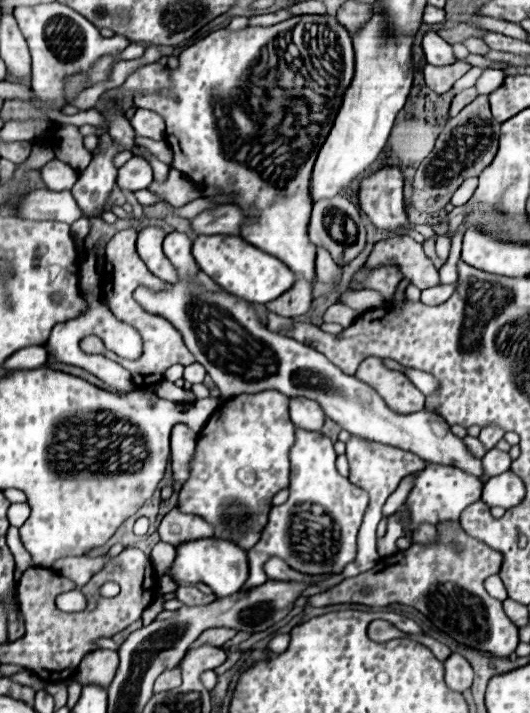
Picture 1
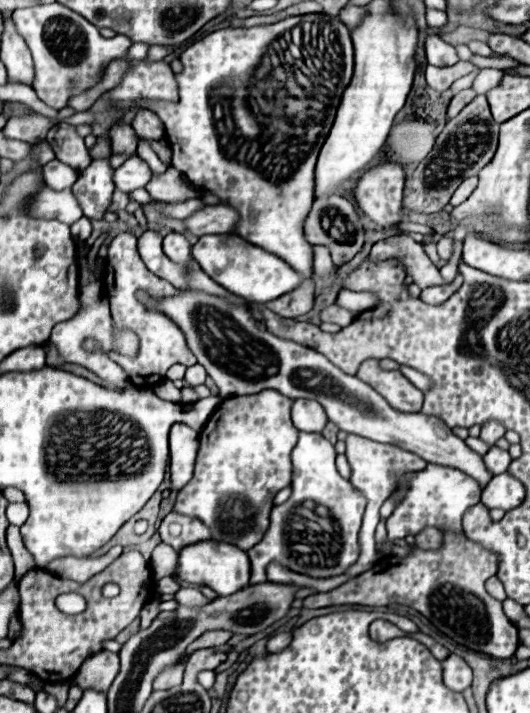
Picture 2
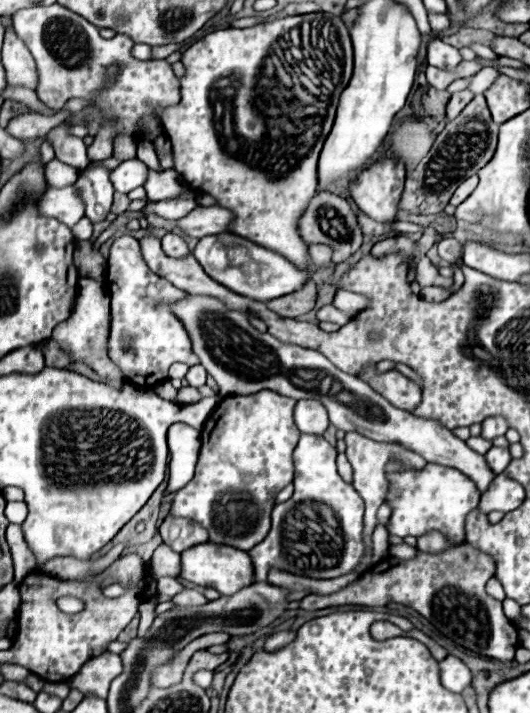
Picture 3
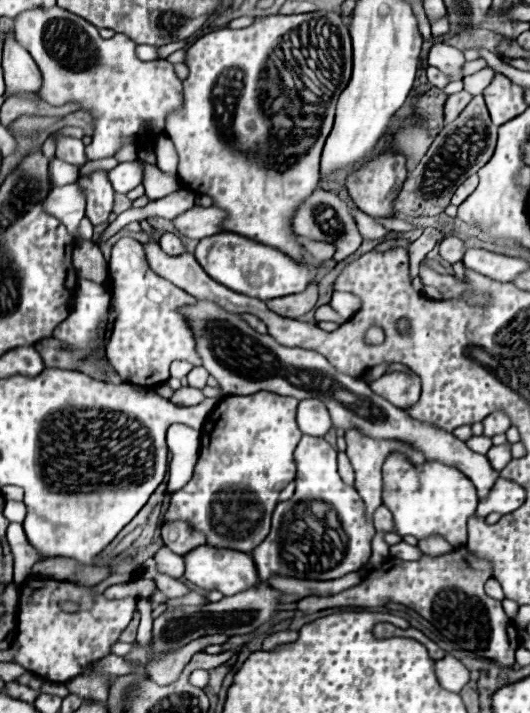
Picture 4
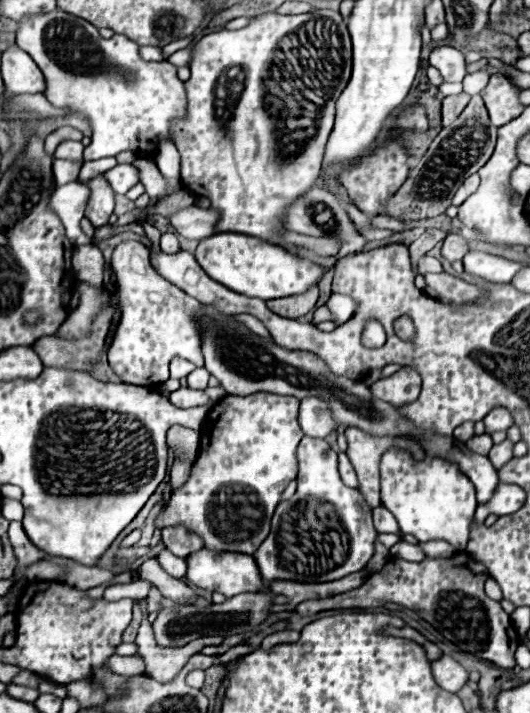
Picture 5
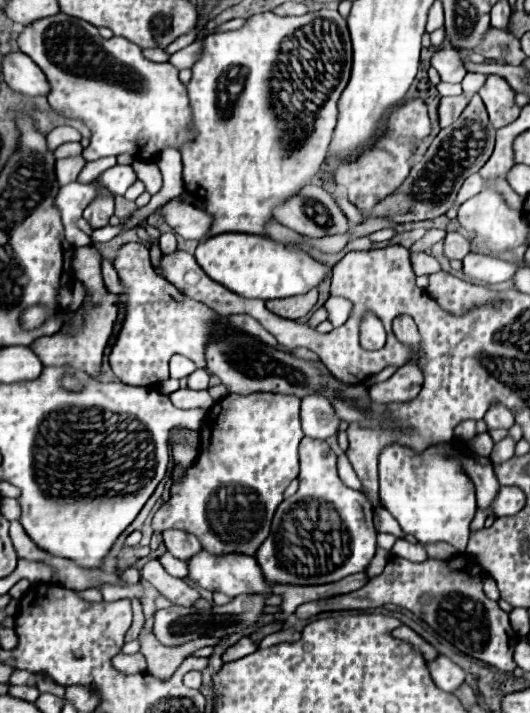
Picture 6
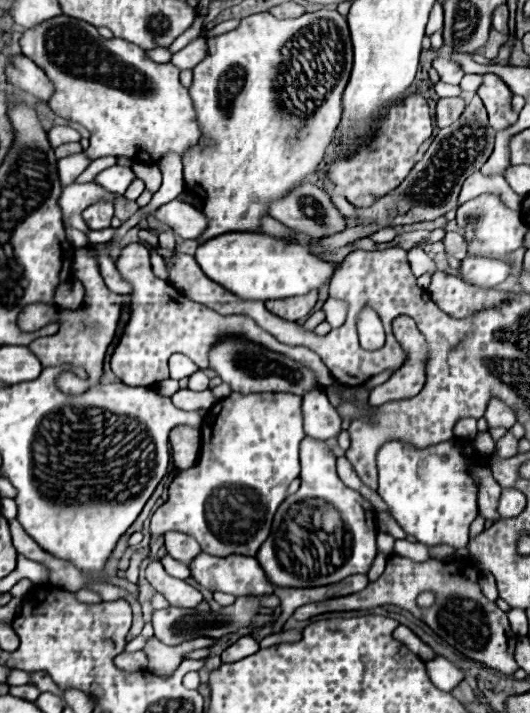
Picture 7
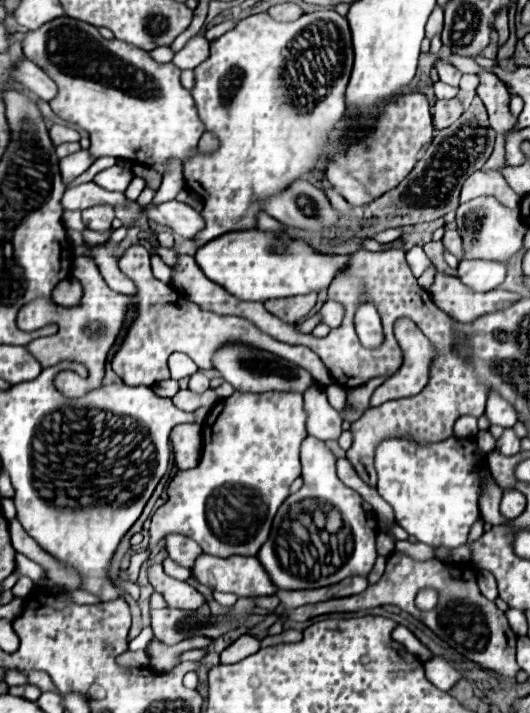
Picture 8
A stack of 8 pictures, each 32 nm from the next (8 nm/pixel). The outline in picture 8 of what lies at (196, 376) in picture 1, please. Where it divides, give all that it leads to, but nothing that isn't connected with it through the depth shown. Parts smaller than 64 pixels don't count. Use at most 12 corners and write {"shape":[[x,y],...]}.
{"shape":[[204,374],[190,376],[188,390],[202,394],[210,388]]}

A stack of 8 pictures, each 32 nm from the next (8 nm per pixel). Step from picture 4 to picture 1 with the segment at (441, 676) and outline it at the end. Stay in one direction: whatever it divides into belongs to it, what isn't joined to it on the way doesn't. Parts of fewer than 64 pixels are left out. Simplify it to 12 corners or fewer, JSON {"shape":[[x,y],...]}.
{"shape":[[460,654],[444,660],[450,690],[472,686],[472,668]]}

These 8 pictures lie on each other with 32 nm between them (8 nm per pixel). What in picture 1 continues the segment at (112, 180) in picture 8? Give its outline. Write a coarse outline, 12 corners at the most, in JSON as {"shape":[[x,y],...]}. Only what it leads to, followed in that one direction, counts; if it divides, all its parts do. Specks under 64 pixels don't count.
{"shape":[[132,156],[118,168],[122,190],[144,190],[152,182],[146,160]]}

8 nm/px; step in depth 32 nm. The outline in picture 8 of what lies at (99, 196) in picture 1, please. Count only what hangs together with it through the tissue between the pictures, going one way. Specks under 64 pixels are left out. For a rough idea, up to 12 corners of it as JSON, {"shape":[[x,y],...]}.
{"shape":[[112,206],[82,212],[88,230],[108,232],[114,220]]}

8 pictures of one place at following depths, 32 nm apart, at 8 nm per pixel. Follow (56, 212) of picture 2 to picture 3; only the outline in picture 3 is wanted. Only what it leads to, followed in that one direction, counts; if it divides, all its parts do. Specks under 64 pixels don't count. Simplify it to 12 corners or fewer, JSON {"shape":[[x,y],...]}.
{"shape":[[74,186],[48,188],[40,214],[70,230],[84,218],[84,204]]}

